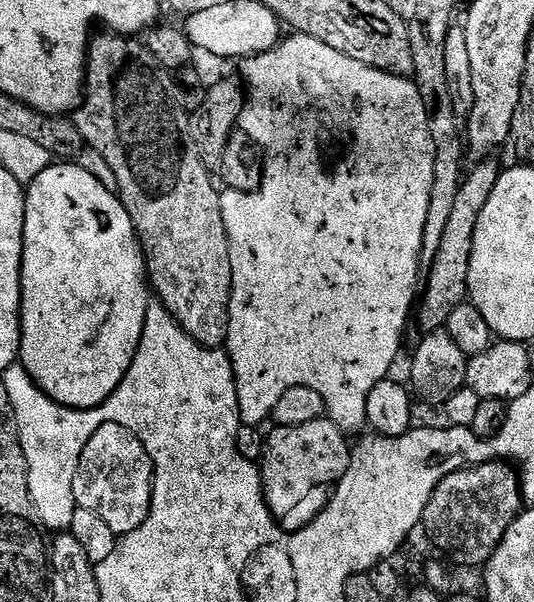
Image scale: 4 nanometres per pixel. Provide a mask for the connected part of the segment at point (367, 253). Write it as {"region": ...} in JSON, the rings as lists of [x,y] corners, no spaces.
{"region":[[[289,36],[271,51],[260,53],[244,62],[249,102],[246,105],[244,102],[240,110],[239,129],[251,135],[251,139],[260,147],[265,159],[265,177],[261,186],[248,195],[238,195],[234,189],[225,189],[221,193],[221,210],[229,240],[233,276],[233,289],[229,292],[227,352],[235,371],[242,425],[263,426],[264,421],[268,422],[272,418],[275,406],[279,404],[279,399],[283,399],[286,391],[291,391],[291,387],[306,385],[311,387],[311,391],[319,391],[319,395],[323,395],[328,416],[343,432],[347,435],[360,434],[360,429],[364,430],[367,425],[367,395],[371,395],[377,384],[392,374],[389,372],[397,361],[409,312],[412,309],[414,312],[419,297],[417,276],[423,273],[423,227],[427,227],[431,183],[435,183],[435,142],[431,140],[427,107],[423,107],[423,99],[413,80],[367,67],[367,63],[359,63],[359,59],[351,59],[351,55],[342,55],[340,51],[335,51],[335,47],[319,43],[319,39]]]}

